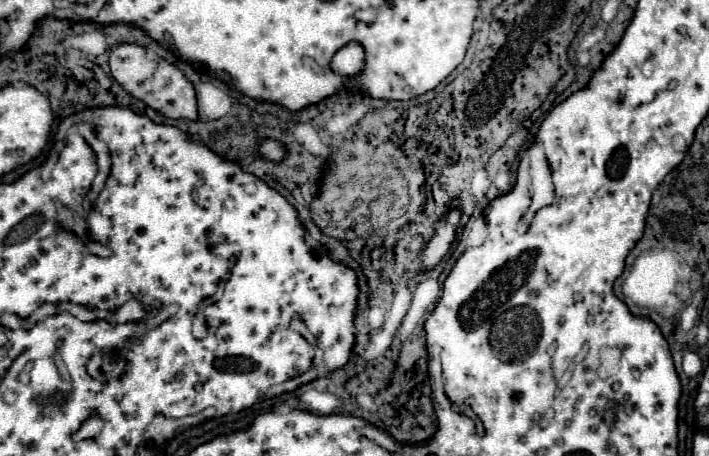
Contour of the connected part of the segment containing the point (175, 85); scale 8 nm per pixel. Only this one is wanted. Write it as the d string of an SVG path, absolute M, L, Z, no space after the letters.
M137 44L117 46L109 56L109 66L111 66L113 78L123 86L125 92L145 102L149 108L157 110L165 118L197 120L197 98L195 98L193 84L183 76L183 72L177 66L165 60L157 60L157 62L147 60L145 50Z

